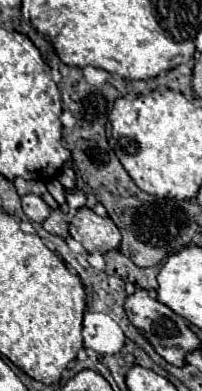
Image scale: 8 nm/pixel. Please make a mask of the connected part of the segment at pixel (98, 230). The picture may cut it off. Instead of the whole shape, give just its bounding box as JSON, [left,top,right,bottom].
[70,209,120,253]

